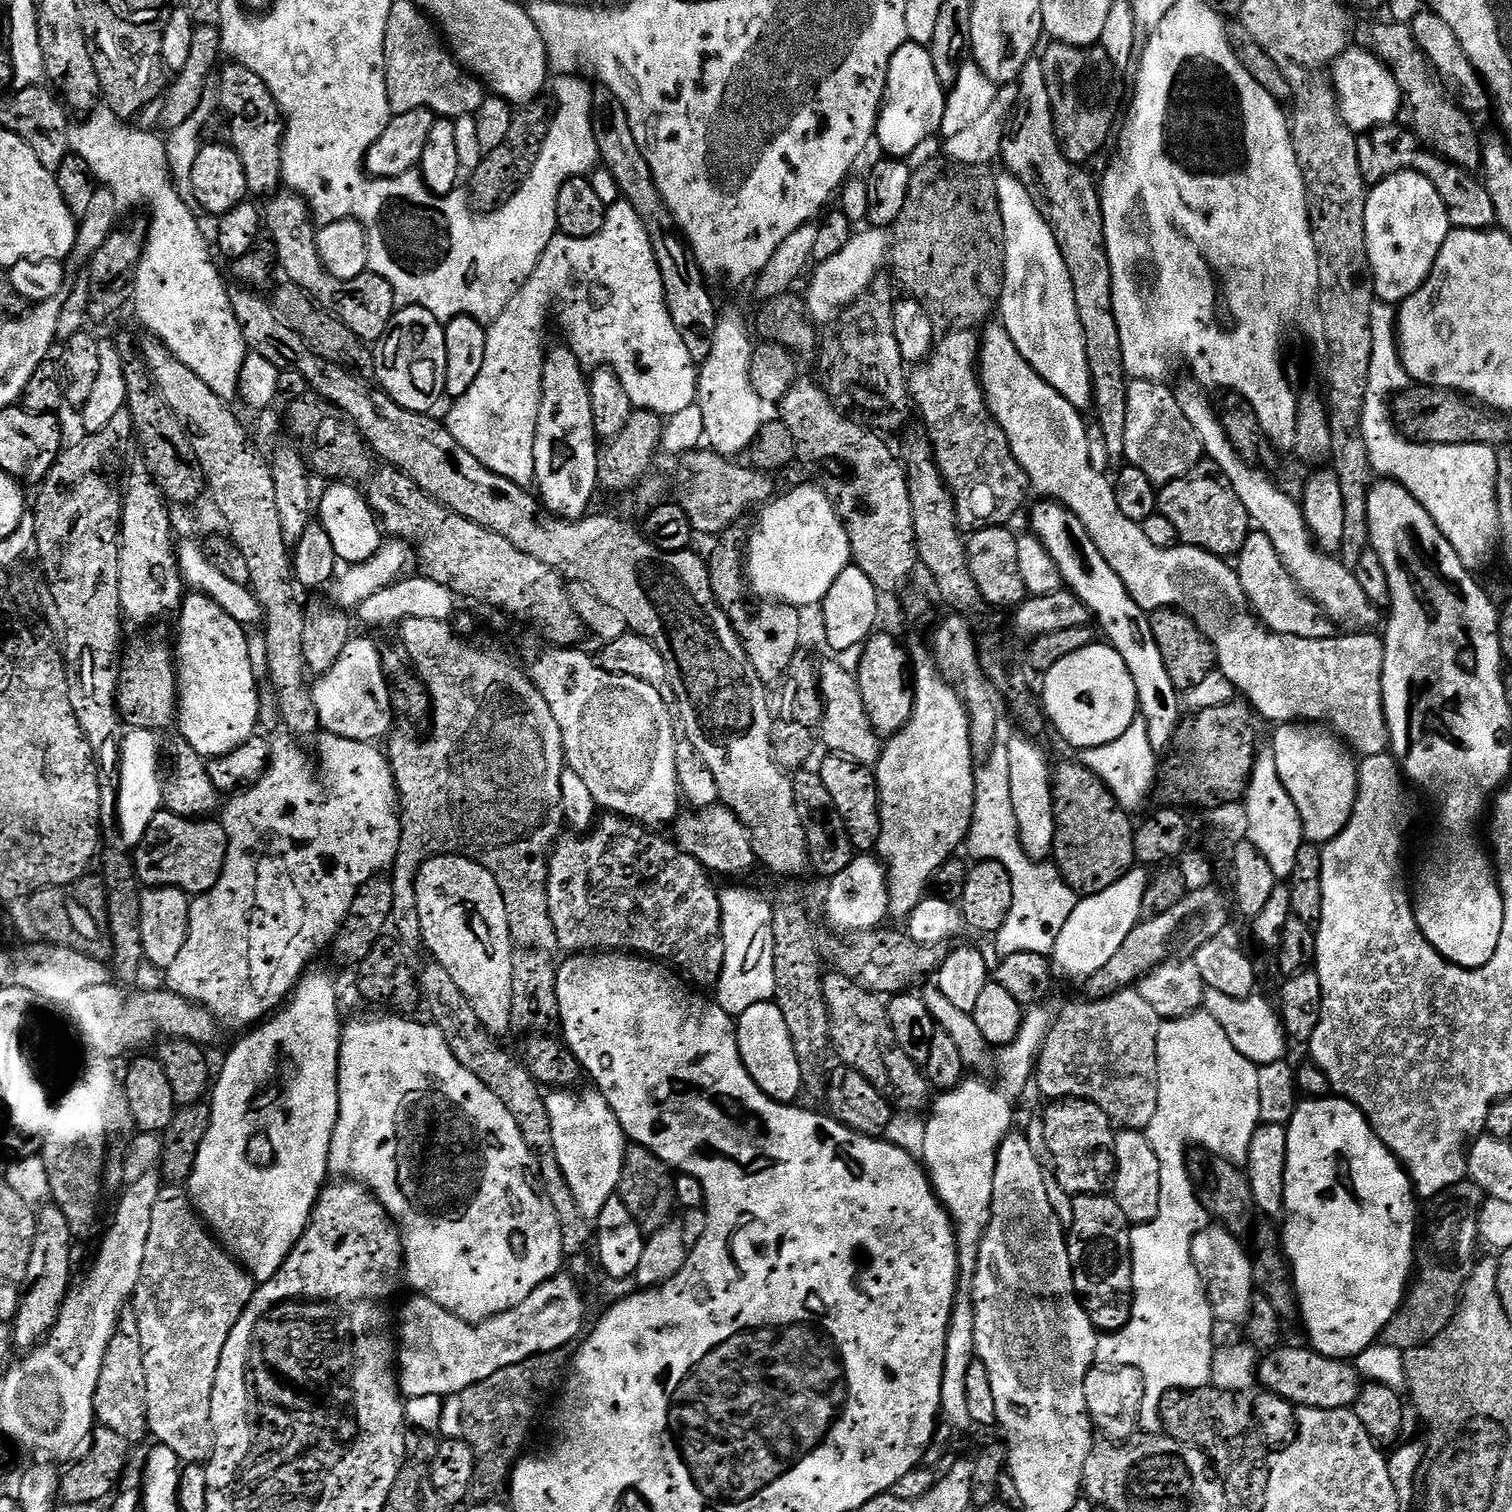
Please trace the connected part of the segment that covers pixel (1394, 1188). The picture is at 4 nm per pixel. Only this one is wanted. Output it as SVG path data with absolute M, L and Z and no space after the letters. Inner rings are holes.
M1304 1098L1296 1104L1292 1119L1288 1121L1286 1127L1288 1129L1288 1141L1286 1142L1286 1164L1284 1170L1284 1211L1282 1213L1282 1251L1286 1257L1287 1263L1290 1265L1291 1282L1294 1285L1295 1299L1298 1301L1298 1316L1304 1319L1304 1328L1308 1331L1307 1343L1311 1345L1315 1351L1319 1352L1322 1356L1328 1356L1331 1360L1347 1361L1349 1358L1354 1358L1358 1354L1362 1354L1362 1350L1366 1350L1370 1345L1377 1343L1378 1337L1383 1333L1384 1327L1388 1325L1394 1318L1394 1314L1399 1310L1400 1304L1404 1301L1404 1293L1408 1290L1408 1285L1414 1275L1414 1253L1418 1247L1418 1208L1416 1212L1417 1201L1414 1199L1414 1189L1412 1181L1408 1179L1407 1172L1404 1171L1404 1165L1393 1156L1392 1151L1384 1145L1382 1141L1376 1137L1375 1132L1372 1131L1368 1120L1360 1112L1359 1108L1355 1108L1350 1101L1343 1098L1331 1098L1332 1100L1312 1100L1316 1098Z

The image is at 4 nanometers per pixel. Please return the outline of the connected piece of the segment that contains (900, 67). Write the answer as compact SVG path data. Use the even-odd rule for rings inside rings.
M905 42L890 58L884 102L874 133L875 143L880 143L889 157L908 158L932 135L935 137L939 133L945 99L946 89L938 82L938 74L934 74L931 51L923 44Z

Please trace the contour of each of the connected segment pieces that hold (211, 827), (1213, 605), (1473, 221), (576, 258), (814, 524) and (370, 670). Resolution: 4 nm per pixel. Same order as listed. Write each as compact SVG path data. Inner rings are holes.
M161 810L154 822L150 822L142 842L134 848L136 875L139 876L141 885L148 888L180 888L189 894L203 894L212 889L222 874L228 853L224 825L217 821L215 824L214 821L212 818L176 816L173 812Z
M989 323L983 329L982 339L978 344L978 375L980 378L980 386L984 390L984 402L988 405L988 414L995 420L996 425L1004 431L1004 437L1008 440L1009 450L1012 457L1024 475L1028 478L1031 491L1040 495L1040 498L1047 498L1049 501L1058 503L1065 508L1066 511L1072 512L1074 518L1078 520L1084 527L1086 534L1094 542L1094 546L1102 554L1102 558L1106 558L1106 562L1114 570L1114 574L1118 574L1118 578L1126 586L1128 593L1134 598L1134 602L1140 608L1145 610L1179 610L1195 624L1196 628L1203 636L1212 643L1212 651L1214 653L1215 663L1218 665L1218 671L1232 684L1233 688L1247 703L1251 704L1257 717L1268 720L1276 720L1277 725L1289 722L1319 722L1324 726L1331 726L1342 737L1345 744L1353 753L1359 754L1361 757L1378 756L1389 751L1388 742L1388 723L1384 718L1384 699L1380 693L1380 675L1382 674L1382 666L1384 665L1384 642L1379 635L1376 634L1344 634L1348 636L1340 636L1329 638L1327 640L1311 640L1310 638L1298 638L1297 636L1280 636L1277 632L1270 632L1261 624L1255 615L1250 611L1248 602L1244 599L1244 591L1240 585L1240 578L1236 575L1235 567L1227 559L1215 556L1213 552L1204 552L1200 548L1195 548L1193 544L1181 543L1174 548L1159 548L1150 542L1150 538L1146 538L1143 527L1135 524L1130 518L1126 518L1126 514L1122 514L1122 510L1118 510L1118 502L1116 501L1116 489L1110 483L1109 477L1104 472L1095 472L1090 462L1090 446L1088 445L1088 437L1090 429L1084 425L1081 409L1075 408L1070 402L1066 402L1066 398L1062 398L1062 394L1058 394L1058 390L1054 390L1054 386L1050 386L1036 371L1030 366L1030 362L1026 362L1026 358L1022 358L1022 354L1018 350L1018 346L1014 346L1014 342L1010 338L1010 334L1004 329L1003 323Z
M1396 127L1374 128L1357 139L1358 166L1362 170L1365 185L1381 184L1386 177L1405 170L1421 172L1438 190L1442 202L1448 207L1448 223L1452 228L1465 228L1475 232L1489 231L1496 224L1496 211L1494 202L1490 202L1487 187L1479 179L1476 181L1472 177L1475 175L1469 174L1463 168L1457 168L1456 165L1426 150L1407 127Z
M621 198L614 204L607 205L604 213L604 225L598 234L594 234L590 238L570 238L563 234L557 234L552 237L550 246L546 246L546 250L540 255L538 266L534 270L534 274L527 282L521 286L514 294L514 298L504 308L504 313L497 320L491 321L486 328L486 354L482 362L482 370L478 370L478 378L474 378L474 386L470 386L470 390L466 390L466 394L462 394L455 401L456 404L448 412L448 420L446 419L446 427L448 433L457 440L462 447L470 450L470 454L474 454L474 458L478 458L480 464L485 464L491 472L499 476L505 476L507 480L515 480L517 482L528 482L535 477L534 470L534 438L536 437L536 423L538 422L538 410L540 409L540 396L544 393L542 390L542 378L544 377L544 362L546 359L546 347L544 348L544 331L548 328L548 315L552 312L552 303L556 300L556 295L560 295L560 324L564 327L564 332L568 335L566 340L567 347L572 349L572 353L580 361L585 369L595 370L601 366L610 368L612 373L620 378L622 386L626 390L626 394L630 394L630 402L633 409L647 410L656 412L661 418L667 418L674 414L678 414L680 410L685 410L691 404L697 403L696 385L697 385L697 365L693 364L690 353L686 350L686 345L682 342L682 337L675 329L674 322L671 321L668 307L664 301L664 287L662 286L662 278L660 271L656 265L656 255L652 249L652 243L648 237L646 226L640 221L640 215L636 213L636 208L630 206L628 201Z
M815 483L800 484L785 496L777 495L763 505L760 512L760 528L746 540L746 580L765 601L789 604L790 607L806 610L811 604L819 605L826 598L834 578L852 564L852 551L848 529L827 494Z
M349 639L347 646L342 650L340 657L330 666L330 670L319 677L320 680L315 685L311 685L310 693L312 701L318 712L320 727L329 737L341 736L347 740L363 740L365 742L376 742L379 736L387 737L389 735L388 727L394 723L392 709L388 706L376 708L372 712L372 691L377 688L382 694L389 691L389 684L385 676L386 660L380 657L380 652L375 644L370 640Z

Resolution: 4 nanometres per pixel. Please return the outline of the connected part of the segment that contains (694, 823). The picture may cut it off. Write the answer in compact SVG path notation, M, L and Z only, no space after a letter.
M713 806L710 808L701 808L699 810L689 811L689 816L684 816L676 824L676 835L674 840L680 845L683 852L689 852L691 856L699 857L700 847L704 844L704 856L699 857L700 865L708 869L709 873L717 874L721 872L724 876L736 876L739 872L748 872L752 868L752 864L757 863L756 851L752 848L752 838L748 834L747 828L741 823L730 809L723 806Z

